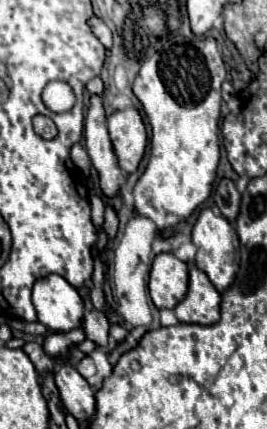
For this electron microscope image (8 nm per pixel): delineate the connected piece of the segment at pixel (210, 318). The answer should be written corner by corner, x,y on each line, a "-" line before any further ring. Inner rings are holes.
190,264
190,284
186,298
174,308
174,314
184,324
210,326
220,320
220,294
208,276

